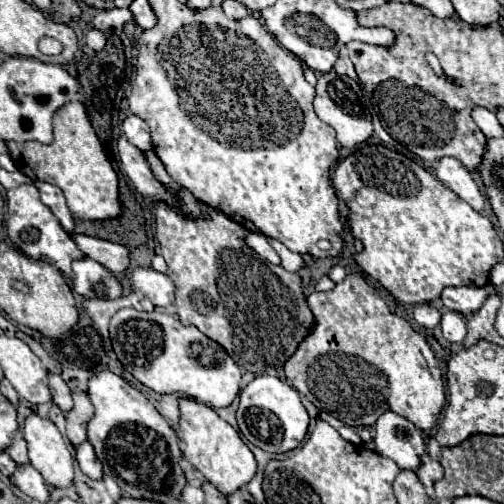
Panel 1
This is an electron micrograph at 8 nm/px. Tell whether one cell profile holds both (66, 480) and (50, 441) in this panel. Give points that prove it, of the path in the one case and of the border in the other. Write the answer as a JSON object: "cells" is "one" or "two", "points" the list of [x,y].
{"cells":"one","points":[[51,461]]}

